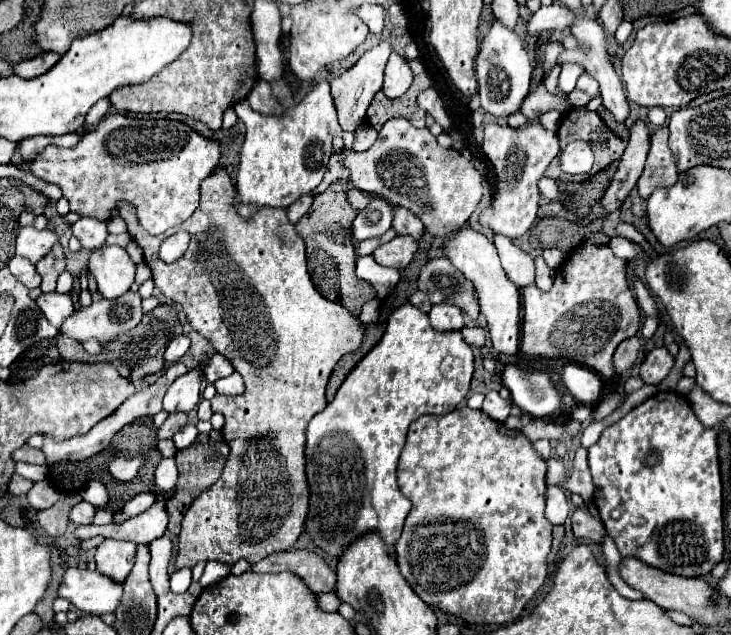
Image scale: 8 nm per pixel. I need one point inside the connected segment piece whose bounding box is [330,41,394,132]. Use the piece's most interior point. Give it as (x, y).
(352, 91)

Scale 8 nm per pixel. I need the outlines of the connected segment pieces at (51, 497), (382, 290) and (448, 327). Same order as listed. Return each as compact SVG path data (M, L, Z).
M38 481L28 491L28 501L38 511L44 511L44 509L52 507L58 501L58 497L60 497L60 493L58 493L58 489L52 487L50 481Z
M364 255L364 257L358 257L358 265L356 265L356 273L360 279L368 281L378 297L386 297L398 283L400 279L400 273L398 269L392 269L392 267L384 267L380 263L376 263L376 259L372 255Z
M448 303L432 305L428 317L432 321L432 327L438 331L452 331L464 327L464 313L456 305L448 305Z

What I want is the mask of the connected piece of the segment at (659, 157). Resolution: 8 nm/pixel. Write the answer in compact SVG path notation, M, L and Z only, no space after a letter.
M660 127L652 135L646 167L636 187L640 197L648 199L658 187L670 187L676 183L676 179L678 179L678 167L668 147L668 127Z

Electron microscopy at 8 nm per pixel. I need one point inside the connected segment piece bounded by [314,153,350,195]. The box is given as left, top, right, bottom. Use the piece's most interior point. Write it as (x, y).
(336, 170)

